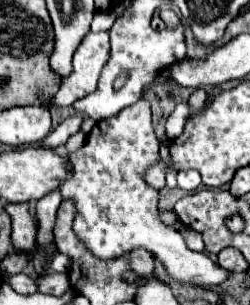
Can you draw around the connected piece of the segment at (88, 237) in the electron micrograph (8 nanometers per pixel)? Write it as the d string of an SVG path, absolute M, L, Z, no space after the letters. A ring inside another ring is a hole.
M140 99L138 103L122 109L118 115L108 117L104 121L98 121L90 135L86 137L86 143L70 153L70 161L76 163L74 175L60 185L64 199L74 199L78 215L74 219L74 231L76 235L86 243L86 247L100 259L114 259L124 255L126 251L132 251L136 247L148 249L156 257L162 259L168 273L188 285L220 285L230 277L230 271L216 265L206 253L194 253L186 247L182 235L178 229L162 223L158 215L158 191L148 187L142 179L144 169L148 169L152 163L158 161L158 147L160 141L154 135L152 129L152 115L150 115L150 103L146 99Z

